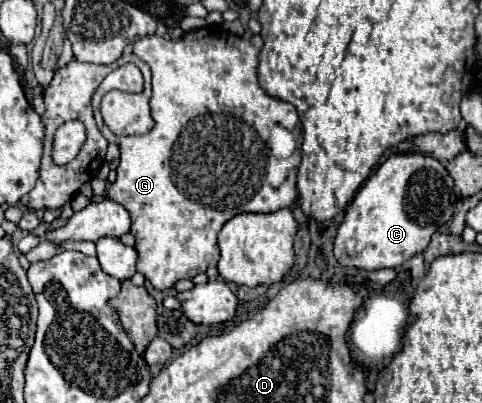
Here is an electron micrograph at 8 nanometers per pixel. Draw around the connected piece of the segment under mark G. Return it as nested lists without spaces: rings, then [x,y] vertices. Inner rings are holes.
[[[200,28],[200,30],[192,30],[188,34],[184,34],[182,40],[178,42],[172,42],[172,40],[164,40],[160,36],[144,36],[144,38],[138,38],[136,44],[134,44],[134,54],[138,54],[152,70],[152,100],[150,100],[150,106],[152,106],[152,118],[156,122],[156,126],[144,134],[144,136],[112,136],[110,128],[104,124],[102,116],[100,116],[100,100],[104,96],[104,88],[100,84],[100,88],[94,92],[94,98],[92,98],[92,106],[94,106],[94,118],[98,122],[98,128],[100,132],[106,136],[108,142],[118,142],[120,144],[120,164],[118,164],[118,176],[116,176],[116,182],[110,184],[106,196],[112,198],[114,202],[122,204],[130,216],[132,216],[132,228],[130,232],[134,234],[136,238],[136,252],[138,252],[138,264],[136,264],[136,270],[140,274],[144,274],[146,280],[150,280],[150,284],[160,290],[160,292],[166,292],[166,290],[172,290],[174,284],[178,280],[184,280],[184,278],[194,278],[196,274],[200,272],[206,272],[208,266],[216,266],[218,258],[220,258],[220,250],[216,246],[216,238],[218,238],[218,232],[220,228],[236,214],[240,212],[276,212],[280,208],[286,208],[286,206],[292,206],[294,200],[298,198],[298,190],[296,190],[296,170],[298,170],[298,164],[300,164],[300,150],[294,152],[292,158],[288,160],[278,160],[274,158],[272,154],[268,156],[268,148],[266,148],[266,140],[268,140],[268,128],[272,126],[284,126],[288,130],[294,130],[296,128],[296,136],[302,134],[302,124],[300,124],[300,118],[298,118],[298,112],[296,108],[290,104],[290,102],[284,102],[284,100],[278,100],[274,96],[268,96],[266,90],[258,84],[258,54],[262,50],[262,38],[260,36],[252,36],[252,40],[242,40],[238,36],[232,36],[228,34],[228,30],[224,28]],[[248,118],[272,118],[270,124],[266,122],[264,126],[258,126],[258,122],[250,122],[252,128],[266,128],[266,132],[252,132],[250,130],[250,138],[248,138]],[[248,144],[250,144],[250,170],[252,170],[252,176],[254,176],[254,182],[256,184],[248,184]]]

